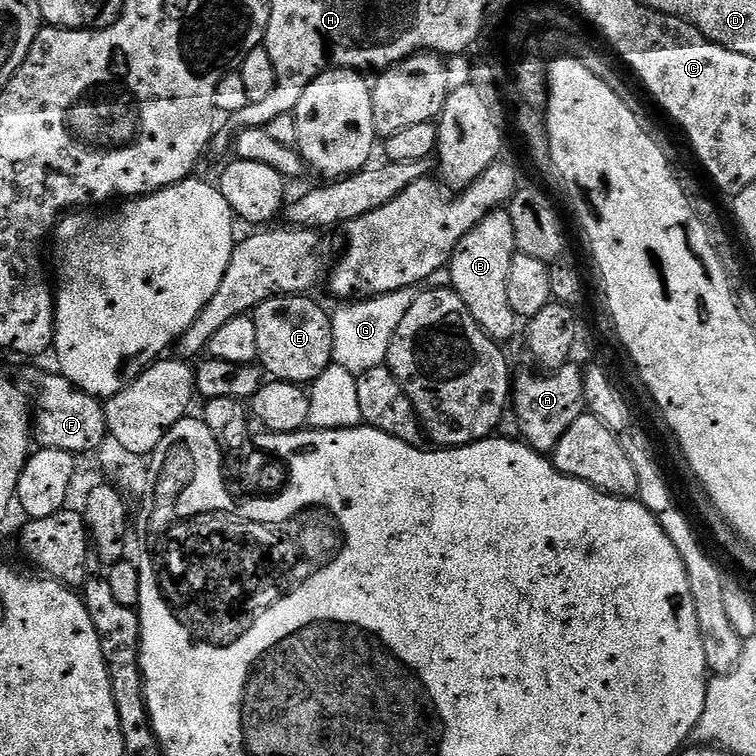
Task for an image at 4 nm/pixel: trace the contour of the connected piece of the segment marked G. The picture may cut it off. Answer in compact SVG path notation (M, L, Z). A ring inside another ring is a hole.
M403 288L390 294L341 303L341 308L331 313L332 363L357 374L381 367L387 361L394 330L398 330L402 318L406 318L406 310L410 310L417 295L416 288Z

